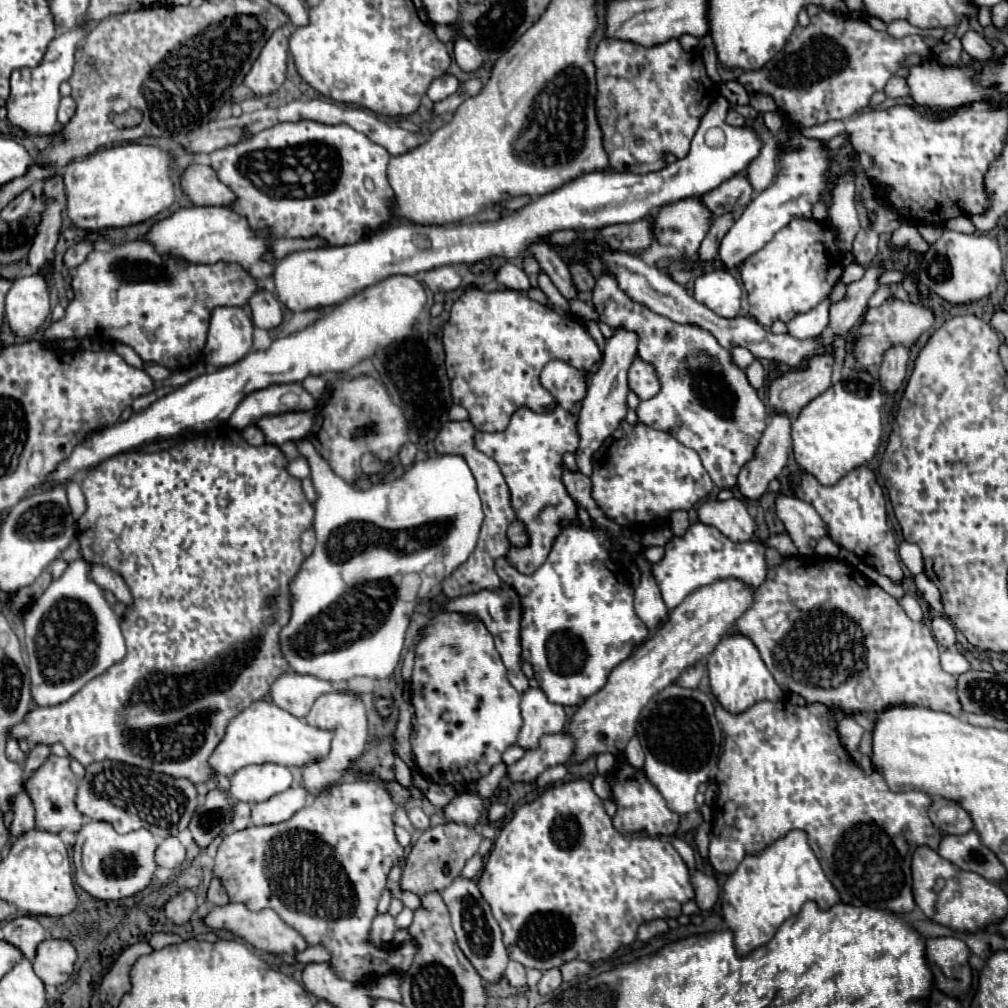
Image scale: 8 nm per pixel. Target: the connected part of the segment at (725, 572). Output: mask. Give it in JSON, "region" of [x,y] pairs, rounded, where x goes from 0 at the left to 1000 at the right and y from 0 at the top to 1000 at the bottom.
{"region":[[[688,519],[677,533],[667,533],[661,539],[659,555],[647,561],[647,570],[655,582],[657,594],[663,604],[673,602],[685,588],[694,582],[706,580],[714,574],[734,574],[738,580],[752,584],[762,568],[762,559],[758,555],[760,541],[754,535],[746,535],[740,539],[728,539],[718,533],[712,525]]]}

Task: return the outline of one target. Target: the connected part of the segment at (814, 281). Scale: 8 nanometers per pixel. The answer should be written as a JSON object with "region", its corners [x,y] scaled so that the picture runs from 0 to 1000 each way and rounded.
{"region":[[[786,217],[778,227],[774,227],[770,231],[770,235],[766,235],[764,241],[760,241],[754,247],[754,255],[750,255],[750,257],[754,257],[752,265],[740,265],[740,271],[736,271],[736,283],[742,293],[744,313],[754,322],[766,324],[768,318],[782,320],[790,313],[800,311],[806,305],[810,305],[817,295],[821,295],[825,291],[827,281],[835,273],[835,265],[827,265],[823,259],[823,251],[827,253],[827,245],[829,245],[827,231],[819,219],[810,221],[808,217]]]}

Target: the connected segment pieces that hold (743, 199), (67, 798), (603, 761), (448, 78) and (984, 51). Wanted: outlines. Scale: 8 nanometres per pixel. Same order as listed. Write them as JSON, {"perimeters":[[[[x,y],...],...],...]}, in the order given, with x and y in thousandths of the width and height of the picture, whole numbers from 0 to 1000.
{"perimeters":[[[[740,172],[728,174],[726,178],[718,180],[714,186],[706,188],[702,193],[696,193],[696,201],[708,211],[708,215],[714,215],[718,211],[734,213],[746,197],[748,197],[748,188]]],[[[50,749],[48,755],[28,775],[28,789],[30,789],[34,803],[36,803],[36,820],[38,822],[52,824],[52,826],[67,822],[67,824],[75,826],[81,820],[83,811],[75,805],[75,799],[73,799],[75,781],[77,781],[77,773],[69,765],[69,753]]],[[[595,747],[591,753],[591,759],[593,759],[593,769],[603,769],[611,759],[611,751],[605,747]]],[[[440,74],[437,78],[433,78],[427,86],[425,86],[425,96],[429,102],[438,100],[442,96],[446,96],[450,90],[454,88],[454,78],[448,74]]],[[[964,29],[958,31],[958,35],[954,37],[954,47],[956,47],[956,51],[962,57],[966,57],[970,61],[980,61],[980,59],[986,59],[988,57],[986,55],[986,47],[974,35],[970,35]]]]}

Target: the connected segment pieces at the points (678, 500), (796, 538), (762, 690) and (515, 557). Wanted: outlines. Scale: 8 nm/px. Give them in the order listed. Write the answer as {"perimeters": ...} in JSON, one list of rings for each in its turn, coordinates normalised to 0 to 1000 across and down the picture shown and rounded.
{"perimeters":[[[[617,418],[615,424],[599,438],[595,447],[589,451],[587,461],[589,461],[589,469],[585,473],[587,475],[587,495],[591,495],[591,501],[615,521],[643,523],[651,519],[653,515],[661,517],[669,505],[683,507],[694,495],[698,495],[708,483],[690,447],[687,447],[685,443],[679,443],[673,436],[669,436],[661,428],[651,428],[639,420],[633,420],[627,424],[621,418]]],[[[772,489],[770,509],[772,509],[774,517],[778,519],[782,531],[786,533],[788,541],[792,543],[794,551],[806,549],[802,543],[804,535],[813,535],[819,531],[819,525],[817,525],[813,511],[808,507],[806,501],[794,497],[792,493]]],[[[738,630],[718,632],[710,640],[710,644],[706,646],[706,650],[702,652],[700,662],[702,662],[702,674],[704,674],[704,686],[706,686],[706,689],[726,709],[738,707],[742,701],[746,701],[748,697],[752,697],[756,693],[770,695],[770,693],[776,691],[776,684],[768,676],[768,672],[764,670],[764,666],[760,664],[758,656],[754,654],[752,644]]],[[[546,358],[536,372],[536,380],[550,394],[550,404],[546,408],[532,410],[524,404],[516,404],[502,428],[498,430],[478,430],[470,432],[472,445],[488,453],[504,479],[506,499],[512,509],[512,515],[524,527],[524,541],[504,545],[504,559],[512,566],[526,570],[540,559],[550,533],[556,529],[556,517],[571,515],[569,495],[563,491],[558,479],[558,455],[560,449],[569,449],[575,439],[573,432],[573,410],[583,388],[583,372],[565,364],[560,358]]]]}

